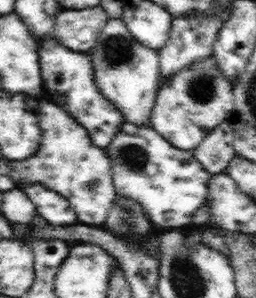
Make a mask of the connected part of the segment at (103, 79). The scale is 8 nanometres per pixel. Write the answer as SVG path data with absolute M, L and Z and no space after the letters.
M121 18L109 19L105 23L95 48L89 52L93 58L99 90L127 116L127 122L147 127L149 115L151 115L160 87L158 51L138 43Z

